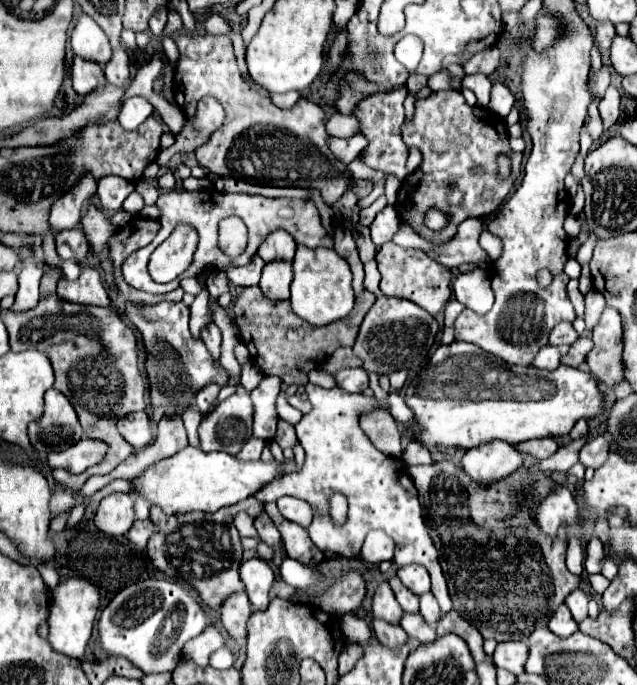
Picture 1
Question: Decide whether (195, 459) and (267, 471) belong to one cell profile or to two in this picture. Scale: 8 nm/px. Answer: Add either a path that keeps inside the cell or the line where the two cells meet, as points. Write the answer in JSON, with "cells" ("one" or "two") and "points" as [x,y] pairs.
{"cells":"one","points":[[260,473]]}

